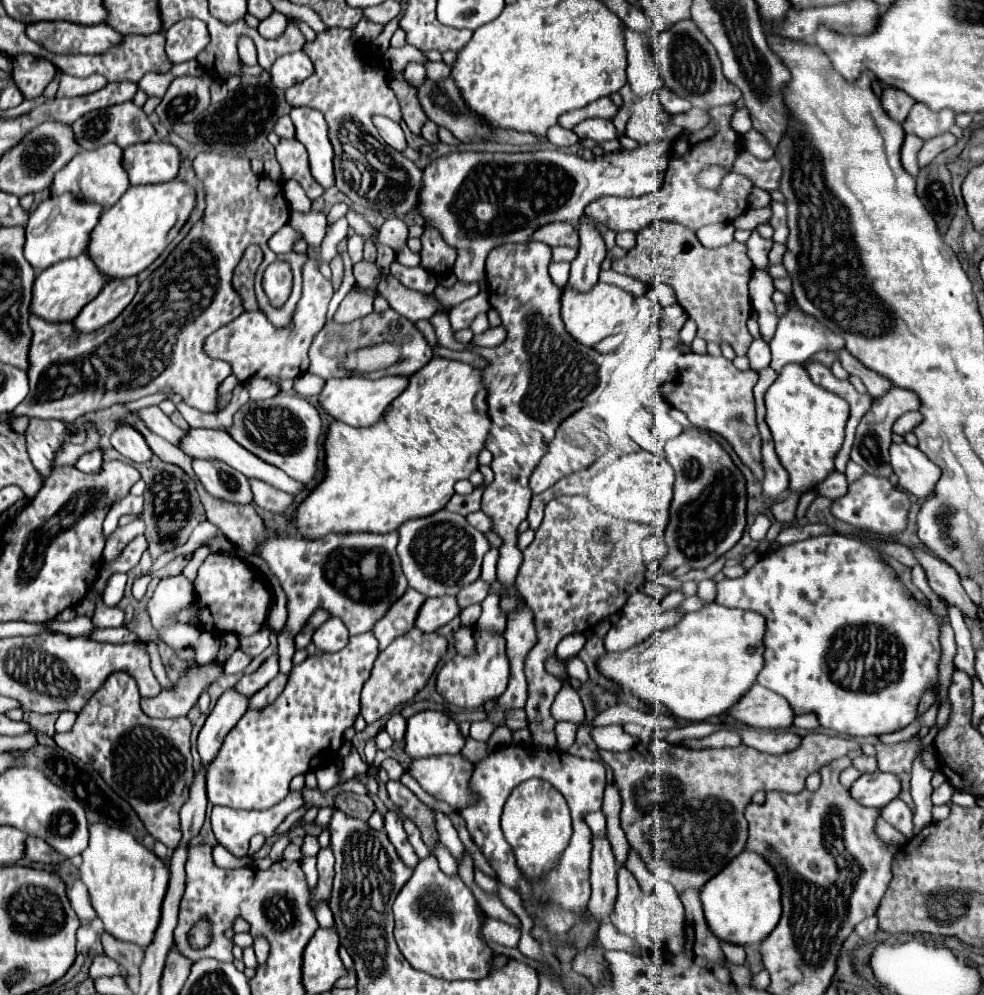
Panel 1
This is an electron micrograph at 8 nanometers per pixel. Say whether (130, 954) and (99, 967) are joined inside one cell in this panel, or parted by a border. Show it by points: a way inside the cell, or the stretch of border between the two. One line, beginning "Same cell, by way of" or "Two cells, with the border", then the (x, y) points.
Two cells, with the border (101, 952), (104, 952), (109, 958), (116, 960), (120, 964), (121, 970)

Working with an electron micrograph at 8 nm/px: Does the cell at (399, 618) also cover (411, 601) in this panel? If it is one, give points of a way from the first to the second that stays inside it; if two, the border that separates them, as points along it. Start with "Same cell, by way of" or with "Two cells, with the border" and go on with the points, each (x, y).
Same cell, by way of (409, 611)

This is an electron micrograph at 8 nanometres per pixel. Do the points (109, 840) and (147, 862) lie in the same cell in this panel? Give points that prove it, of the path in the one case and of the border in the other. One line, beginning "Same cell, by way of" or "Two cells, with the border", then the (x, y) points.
Same cell, by way of (131, 850)

